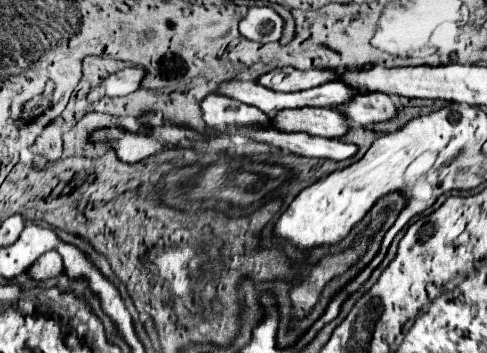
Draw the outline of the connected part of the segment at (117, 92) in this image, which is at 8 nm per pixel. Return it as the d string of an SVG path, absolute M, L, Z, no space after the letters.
M129 66L115 74L109 74L103 78L101 86L105 86L105 96L127 96L139 88L139 82L143 78L143 70Z

